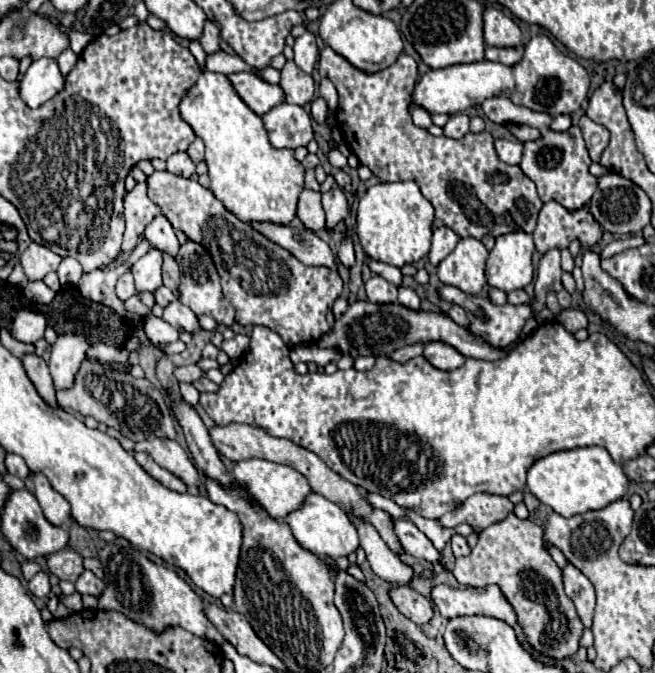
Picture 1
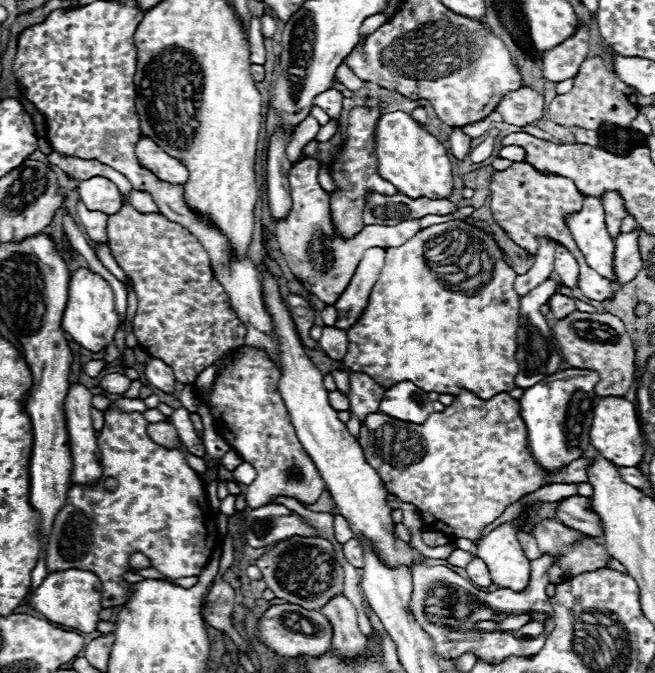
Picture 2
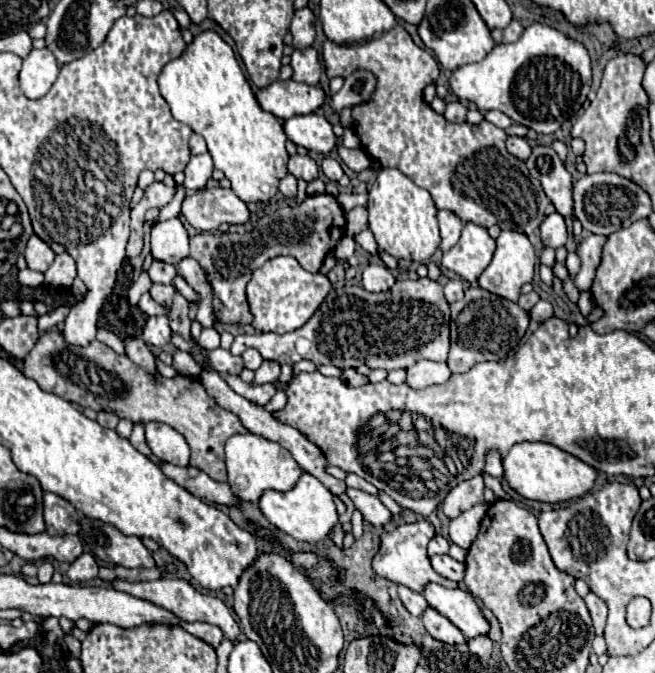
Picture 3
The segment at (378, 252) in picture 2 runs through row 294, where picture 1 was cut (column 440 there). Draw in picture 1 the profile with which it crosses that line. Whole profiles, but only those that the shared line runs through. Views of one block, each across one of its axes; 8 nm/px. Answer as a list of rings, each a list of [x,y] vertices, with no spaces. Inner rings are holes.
[[[428,342],[424,348],[424,358],[440,370],[456,370],[466,362],[466,358],[456,352],[456,348],[444,342]]]

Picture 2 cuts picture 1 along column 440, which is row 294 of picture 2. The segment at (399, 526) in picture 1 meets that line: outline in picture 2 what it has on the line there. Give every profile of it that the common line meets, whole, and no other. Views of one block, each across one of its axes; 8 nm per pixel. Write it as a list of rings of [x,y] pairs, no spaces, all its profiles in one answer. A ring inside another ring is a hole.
[[[554,294],[554,296],[550,298],[550,308],[552,308],[552,314],[554,314],[558,320],[562,320],[562,318],[566,318],[568,314],[572,314],[572,312],[578,310],[574,298],[568,298],[568,296],[564,296],[564,294]]]

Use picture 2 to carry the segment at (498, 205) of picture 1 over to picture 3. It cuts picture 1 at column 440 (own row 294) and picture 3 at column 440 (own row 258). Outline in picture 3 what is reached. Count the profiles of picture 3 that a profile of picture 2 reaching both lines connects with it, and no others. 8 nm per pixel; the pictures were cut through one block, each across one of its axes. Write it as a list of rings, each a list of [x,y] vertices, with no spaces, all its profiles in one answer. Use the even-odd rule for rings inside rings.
[[[394,26],[370,42],[350,46],[336,46],[326,40],[324,68],[328,78],[346,78],[352,70],[370,70],[376,76],[372,96],[352,106],[354,130],[360,144],[380,166],[396,168],[428,190],[436,208],[450,210],[462,222],[472,222],[482,228],[498,224],[502,230],[530,234],[540,226],[550,200],[542,192],[540,182],[530,178],[526,164],[506,152],[506,132],[490,126],[486,120],[476,126],[468,122],[452,124],[424,102],[424,89],[438,79],[439,65],[430,52],[412,42],[402,26]]]

